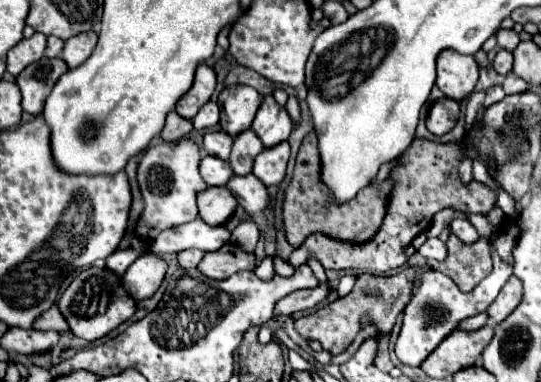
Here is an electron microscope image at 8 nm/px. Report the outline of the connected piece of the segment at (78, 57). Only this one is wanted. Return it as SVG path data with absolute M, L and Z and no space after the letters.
M94 31L80 33L80 35L76 35L64 43L62 59L68 63L70 69L74 69L74 67L82 65L92 55L96 43L98 43L98 35Z

